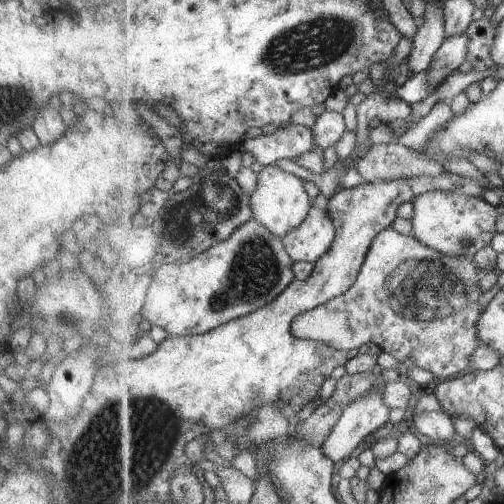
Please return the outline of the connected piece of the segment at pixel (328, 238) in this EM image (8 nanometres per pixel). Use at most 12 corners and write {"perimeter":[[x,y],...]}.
{"perimeter":[[329,210],[282,239],[294,262],[316,264],[331,250],[336,226]]}

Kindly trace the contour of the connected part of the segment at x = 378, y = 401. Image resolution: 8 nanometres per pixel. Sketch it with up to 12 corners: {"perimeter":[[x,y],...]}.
{"perimeter":[[386,384],[345,408],[321,446],[333,464],[389,422]]}

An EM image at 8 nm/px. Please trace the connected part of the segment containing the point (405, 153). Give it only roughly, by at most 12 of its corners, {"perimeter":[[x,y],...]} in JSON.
{"perimeter":[[397,142],[374,144],[364,181],[437,178],[446,171]]}

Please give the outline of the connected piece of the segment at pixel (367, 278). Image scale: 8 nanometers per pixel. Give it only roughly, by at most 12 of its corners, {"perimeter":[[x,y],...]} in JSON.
{"perimeter":[[387,228],[295,336],[467,372],[486,306],[472,258]]}

